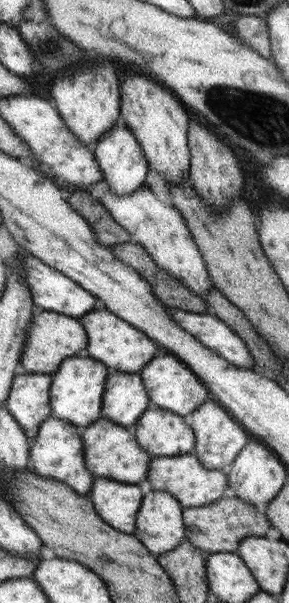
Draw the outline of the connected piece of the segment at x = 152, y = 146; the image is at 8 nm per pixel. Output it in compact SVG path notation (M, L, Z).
M131 71L121 83L121 117L123 124L134 131L145 159L149 159L149 170L157 172L165 182L180 184L189 173L190 147L187 146L189 114L183 104L169 89L155 84L149 76Z

